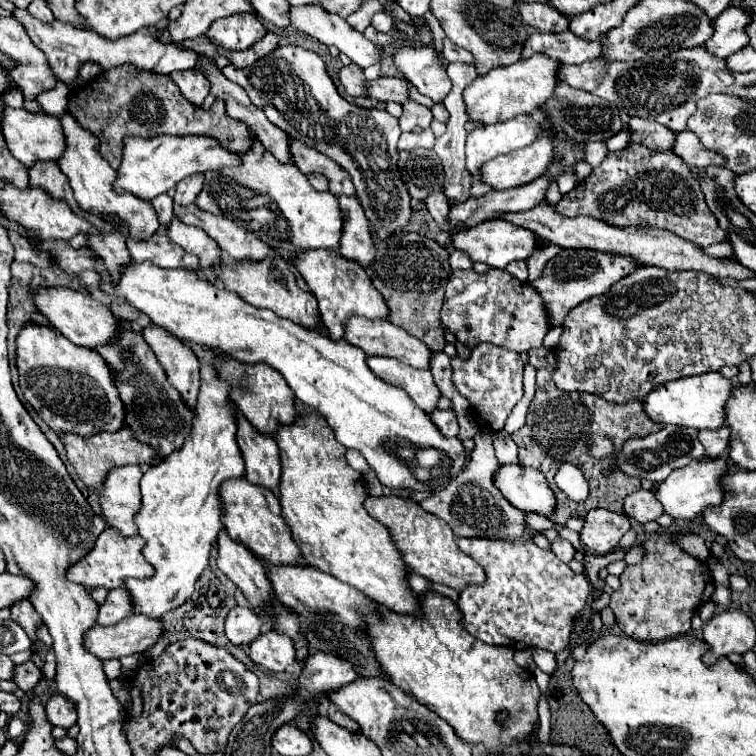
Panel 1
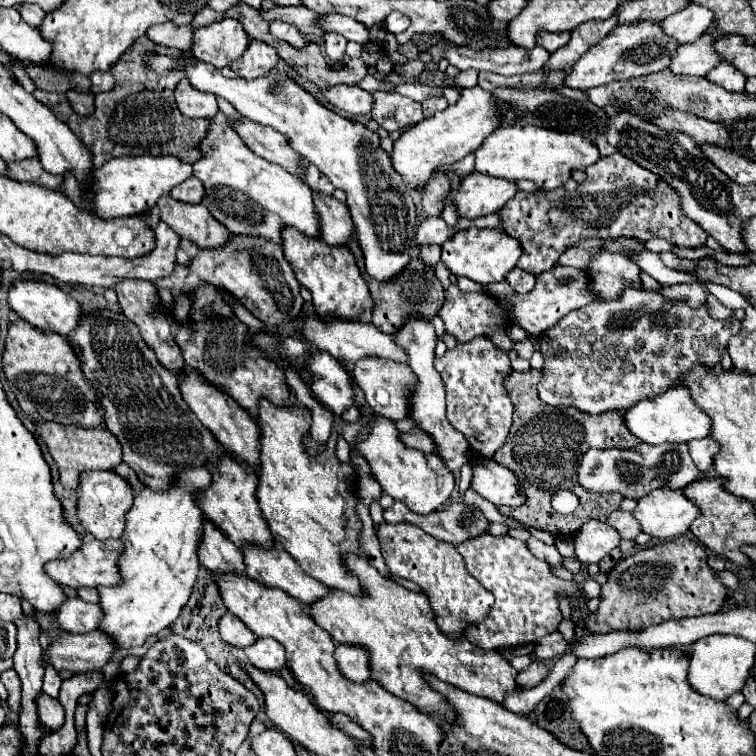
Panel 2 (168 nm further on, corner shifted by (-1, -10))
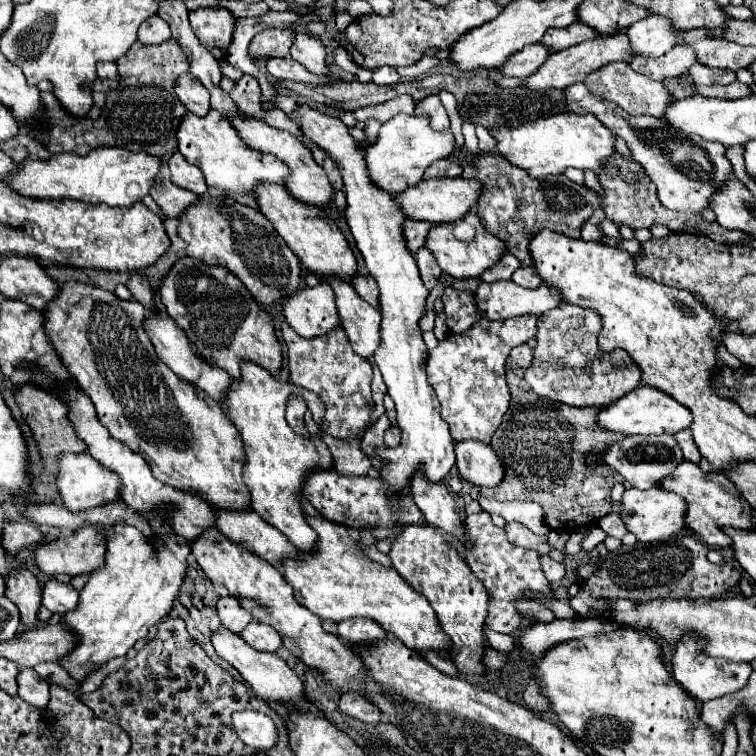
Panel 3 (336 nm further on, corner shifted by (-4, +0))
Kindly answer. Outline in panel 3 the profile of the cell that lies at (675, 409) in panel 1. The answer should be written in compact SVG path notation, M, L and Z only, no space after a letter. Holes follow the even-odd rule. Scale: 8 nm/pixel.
M641 384L633 392L619 398L615 404L607 406L597 416L601 428L615 430L621 434L677 434L679 430L685 430L691 426L691 410L687 410L683 404L673 400L673 396L659 392L659 388L651 388L647 384Z

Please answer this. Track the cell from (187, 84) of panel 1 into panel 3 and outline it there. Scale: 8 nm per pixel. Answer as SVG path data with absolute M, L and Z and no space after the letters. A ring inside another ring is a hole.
M189 72L183 74L183 76L179 76L179 80L175 84L175 94L179 96L181 104L189 112L193 112L197 116L205 116L209 112L209 92Z

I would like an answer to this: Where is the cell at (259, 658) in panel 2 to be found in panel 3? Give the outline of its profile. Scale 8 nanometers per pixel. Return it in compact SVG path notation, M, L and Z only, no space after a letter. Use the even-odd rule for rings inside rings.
M251 622L241 638L255 650L259 652L277 652L277 648L283 644L281 636L267 624L259 624L259 622Z

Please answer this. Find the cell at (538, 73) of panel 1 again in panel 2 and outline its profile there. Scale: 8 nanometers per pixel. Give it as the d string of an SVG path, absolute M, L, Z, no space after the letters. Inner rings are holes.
M478 86L464 88L454 106L448 106L446 110L424 118L422 122L408 128L398 140L394 140L394 148L390 154L392 166L398 174L402 174L408 188L418 190L432 178L432 172L436 168L450 166L462 160L468 152L474 152L482 144L482 140L500 126L500 114L502 112L496 108L490 92Z

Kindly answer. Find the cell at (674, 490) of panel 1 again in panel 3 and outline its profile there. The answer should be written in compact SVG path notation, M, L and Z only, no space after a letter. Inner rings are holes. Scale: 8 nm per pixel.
M629 488L625 490L623 498L623 522L627 524L629 532L637 536L639 542L655 542L655 540L667 540L685 528L685 514L687 514L687 502L681 500L679 494L667 492L663 488L649 488L649 490L639 490L639 488Z

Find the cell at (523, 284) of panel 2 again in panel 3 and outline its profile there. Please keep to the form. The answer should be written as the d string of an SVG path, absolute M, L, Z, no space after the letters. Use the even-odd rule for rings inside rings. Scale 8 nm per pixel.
M519 266L515 272L513 272L513 282L517 282L519 286L523 288L537 288L537 284L541 282L541 278L537 276L535 268L529 268L529 266Z

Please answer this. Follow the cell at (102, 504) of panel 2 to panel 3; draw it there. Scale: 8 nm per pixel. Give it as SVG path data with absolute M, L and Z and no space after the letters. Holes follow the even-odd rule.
M63 454L59 458L59 474L57 474L59 494L71 512L85 512L97 506L113 504L121 500L121 480L111 470L99 466L99 462L91 454Z

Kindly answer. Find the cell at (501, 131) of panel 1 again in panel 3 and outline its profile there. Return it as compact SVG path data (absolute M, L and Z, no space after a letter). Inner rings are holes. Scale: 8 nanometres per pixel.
M555 114L549 118L539 118L535 122L511 128L511 126L493 126L489 134L495 138L495 154L509 160L511 164L529 172L531 178L543 178L549 174L565 172L567 168L593 170L599 172L607 164L611 152L615 150L615 136L595 118L581 114Z

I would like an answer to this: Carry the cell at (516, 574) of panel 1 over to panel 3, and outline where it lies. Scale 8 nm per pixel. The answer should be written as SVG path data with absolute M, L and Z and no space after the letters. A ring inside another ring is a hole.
M487 512L471 514L465 518L465 562L475 572L475 576L485 584L491 602L489 602L489 616L485 620L485 630L495 630L501 634L515 636L517 632L525 632L527 628L537 624L537 618L521 614L517 608L517 600L529 598L527 592L537 592L547 600L555 600L555 592L541 570L541 556L533 550L519 548L507 540L503 528L497 528L491 522Z

